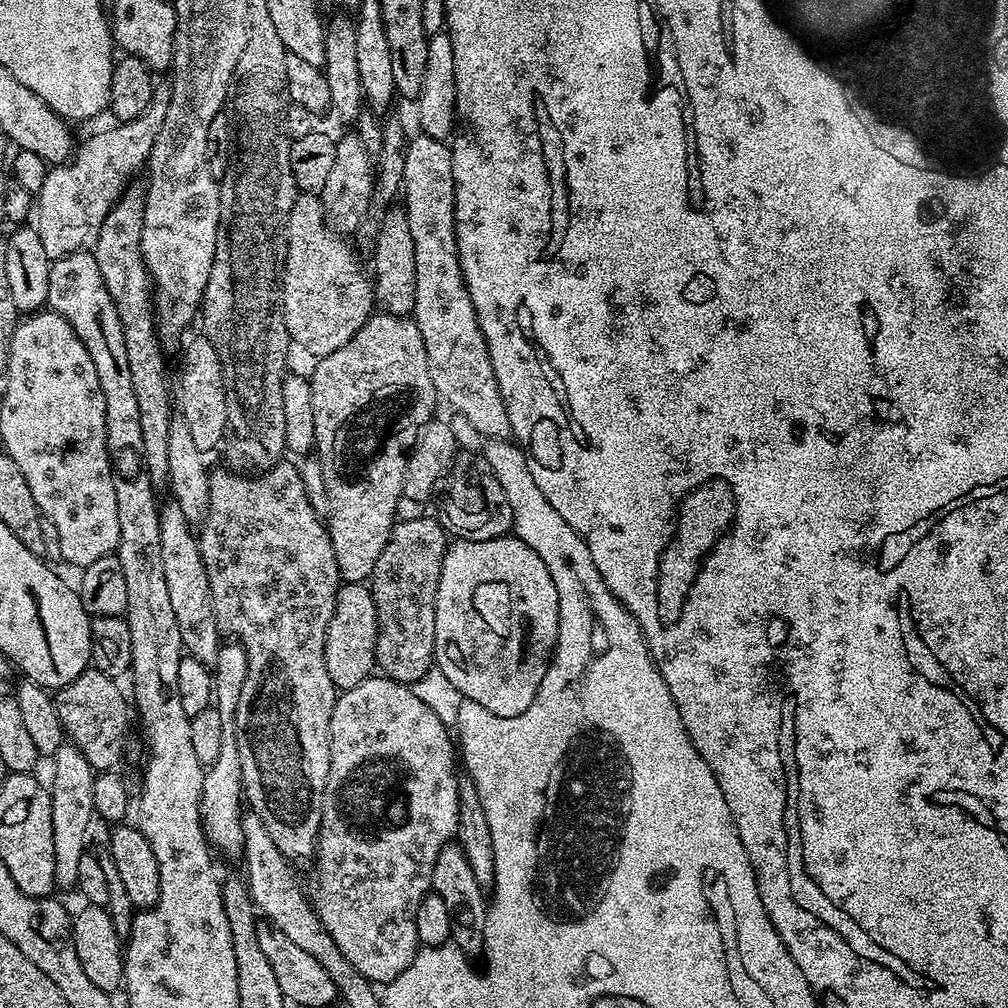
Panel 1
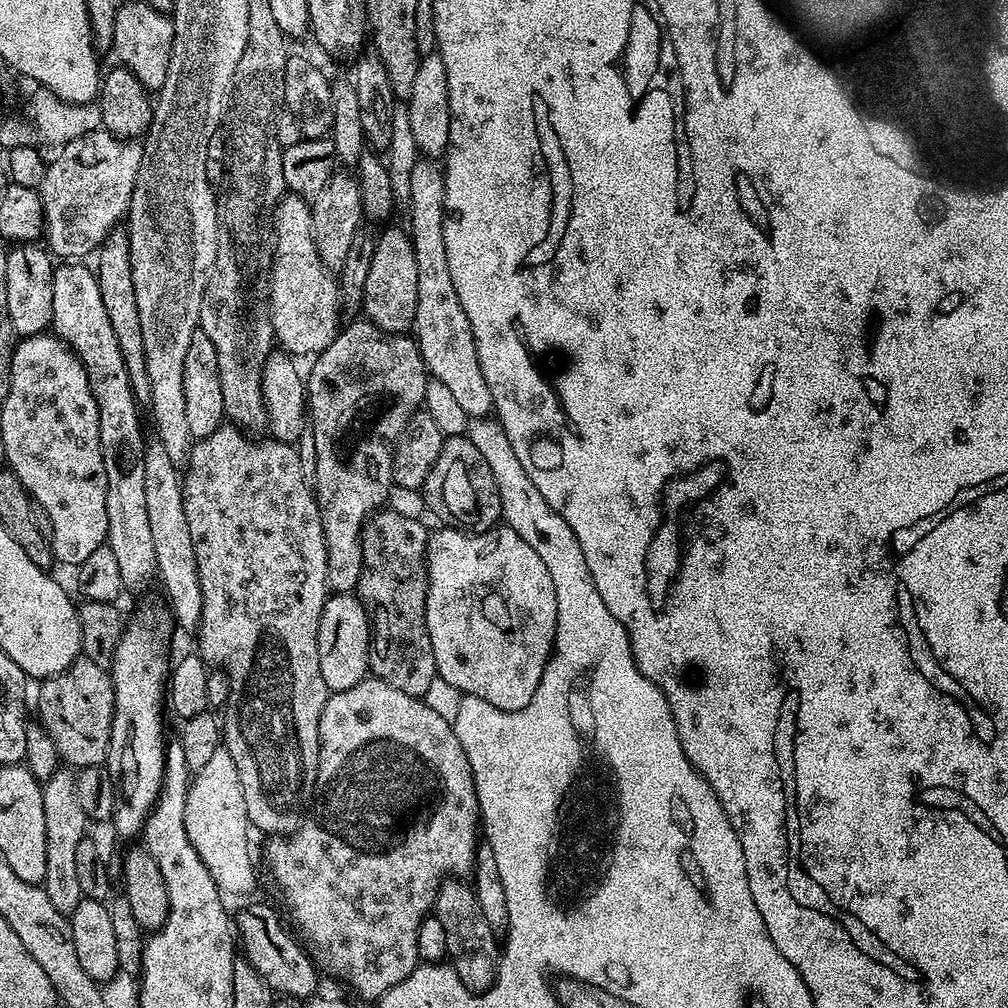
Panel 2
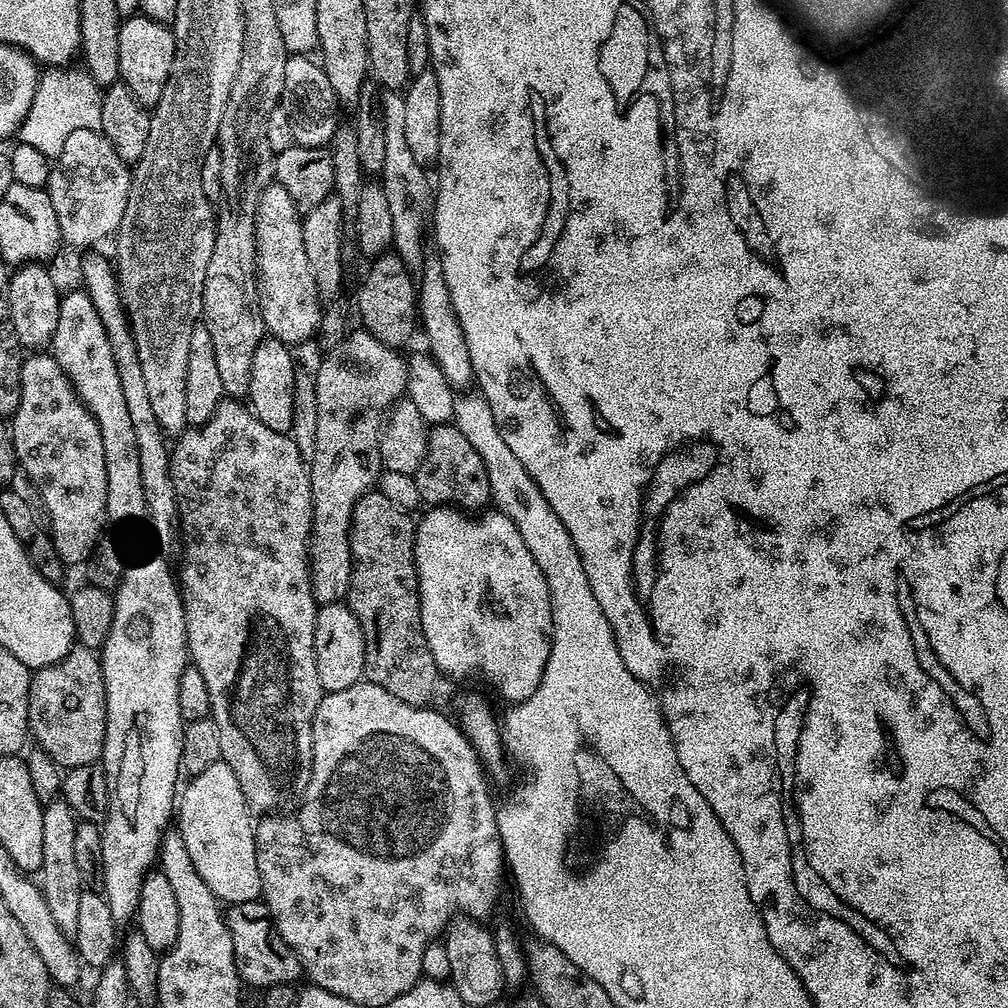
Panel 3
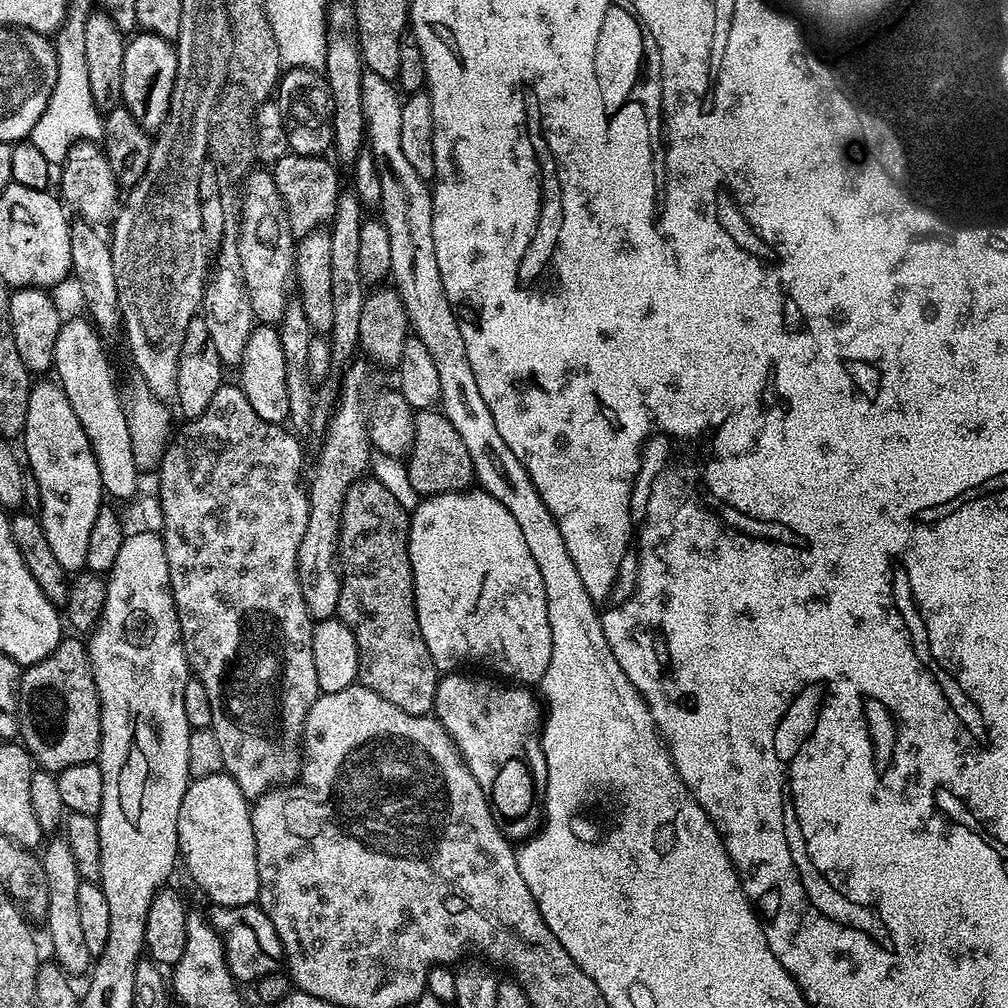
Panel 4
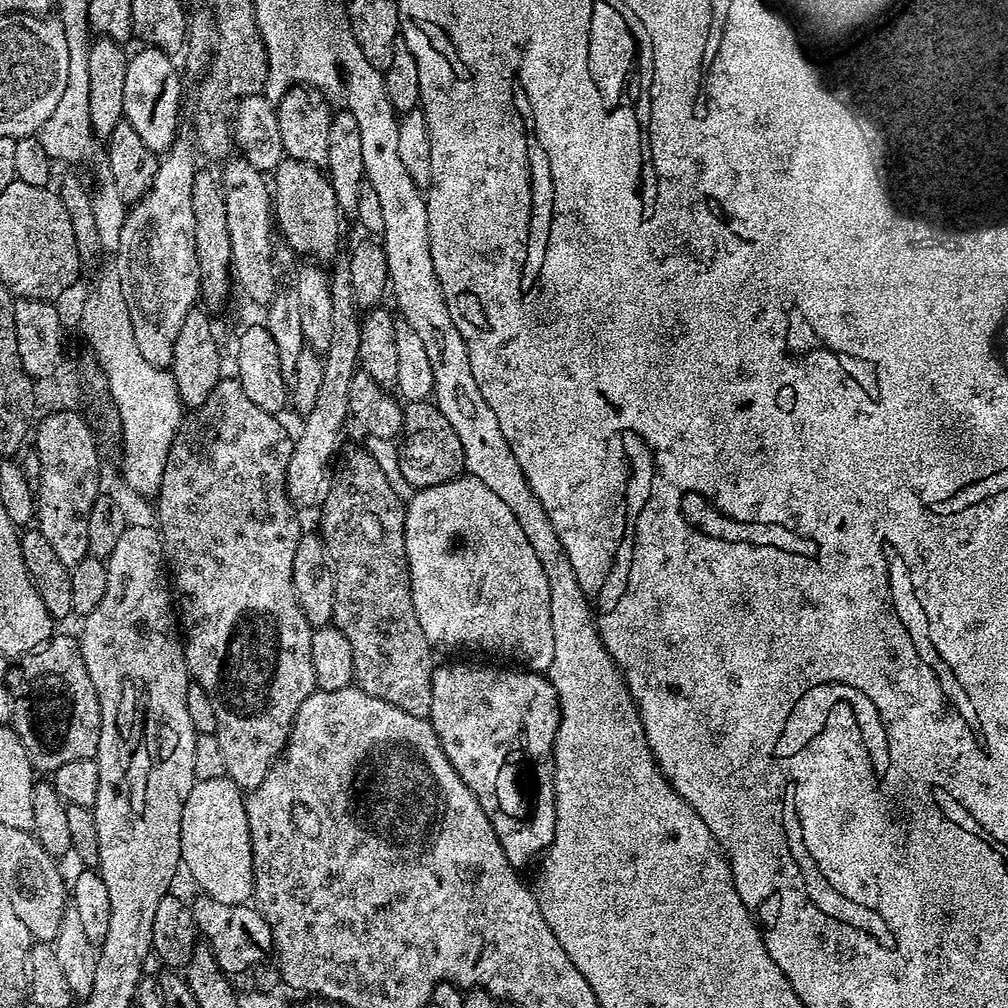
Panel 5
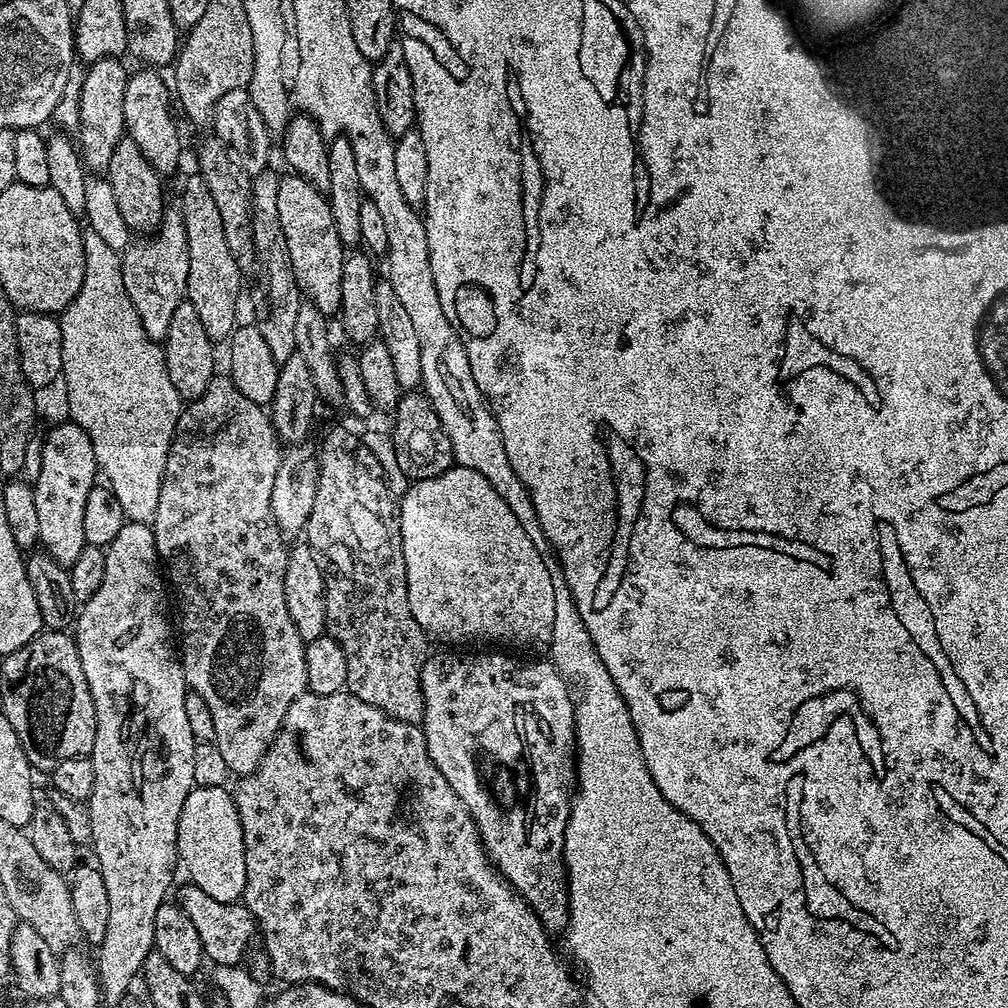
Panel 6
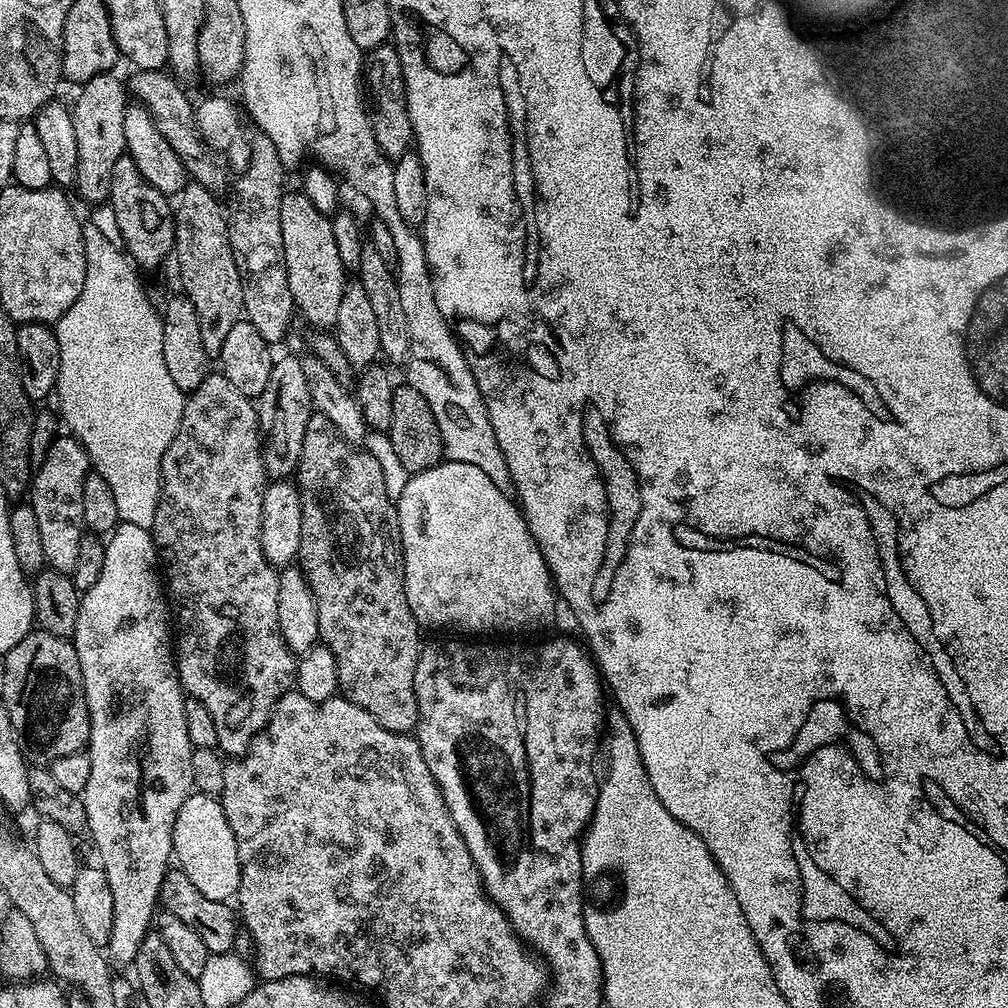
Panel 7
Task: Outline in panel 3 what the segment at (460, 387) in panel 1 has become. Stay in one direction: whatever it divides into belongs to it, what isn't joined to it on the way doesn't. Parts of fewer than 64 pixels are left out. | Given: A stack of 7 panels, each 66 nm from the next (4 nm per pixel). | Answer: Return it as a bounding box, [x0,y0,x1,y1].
[418,254,473,386]

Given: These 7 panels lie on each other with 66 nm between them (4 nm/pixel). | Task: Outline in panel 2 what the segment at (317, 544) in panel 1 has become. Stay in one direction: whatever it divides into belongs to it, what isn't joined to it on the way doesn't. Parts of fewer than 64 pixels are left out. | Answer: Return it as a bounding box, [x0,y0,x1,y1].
[182,422,330,837]

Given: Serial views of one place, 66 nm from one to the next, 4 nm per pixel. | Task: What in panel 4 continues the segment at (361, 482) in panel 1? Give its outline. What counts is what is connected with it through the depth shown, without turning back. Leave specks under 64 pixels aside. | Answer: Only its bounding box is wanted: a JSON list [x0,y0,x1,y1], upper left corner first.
[298,363,374,621]

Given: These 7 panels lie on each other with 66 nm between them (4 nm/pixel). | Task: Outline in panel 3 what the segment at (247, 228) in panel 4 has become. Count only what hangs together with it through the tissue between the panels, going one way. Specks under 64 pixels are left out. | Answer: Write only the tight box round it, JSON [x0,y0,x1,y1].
[256,183,322,346]

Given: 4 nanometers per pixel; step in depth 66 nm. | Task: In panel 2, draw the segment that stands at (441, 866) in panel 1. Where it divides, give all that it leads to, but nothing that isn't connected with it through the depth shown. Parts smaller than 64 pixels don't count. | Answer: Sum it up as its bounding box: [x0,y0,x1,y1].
[434,878,501,994]

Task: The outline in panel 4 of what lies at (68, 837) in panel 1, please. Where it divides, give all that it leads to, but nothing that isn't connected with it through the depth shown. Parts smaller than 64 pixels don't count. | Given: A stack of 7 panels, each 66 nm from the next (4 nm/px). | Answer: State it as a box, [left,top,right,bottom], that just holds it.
[40,838,94,973]

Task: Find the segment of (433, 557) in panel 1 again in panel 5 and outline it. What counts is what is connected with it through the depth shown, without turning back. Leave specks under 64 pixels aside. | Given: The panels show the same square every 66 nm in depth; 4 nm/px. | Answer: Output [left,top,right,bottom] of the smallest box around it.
[318,446,433,718]

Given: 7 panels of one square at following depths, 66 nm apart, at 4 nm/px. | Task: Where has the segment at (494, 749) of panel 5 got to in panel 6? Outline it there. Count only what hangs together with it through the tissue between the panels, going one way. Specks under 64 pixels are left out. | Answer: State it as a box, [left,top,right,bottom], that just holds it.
[420,650,578,933]

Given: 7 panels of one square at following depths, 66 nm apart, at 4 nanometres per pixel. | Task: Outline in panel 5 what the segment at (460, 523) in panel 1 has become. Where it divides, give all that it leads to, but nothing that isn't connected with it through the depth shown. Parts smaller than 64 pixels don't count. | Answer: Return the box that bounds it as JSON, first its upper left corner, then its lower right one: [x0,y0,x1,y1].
[398,399,465,490]

